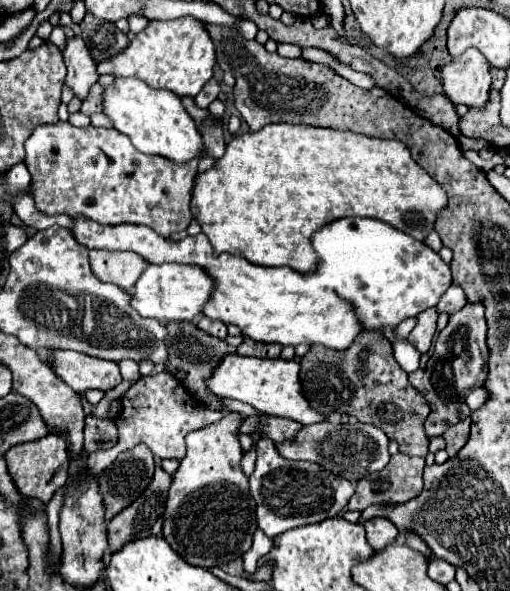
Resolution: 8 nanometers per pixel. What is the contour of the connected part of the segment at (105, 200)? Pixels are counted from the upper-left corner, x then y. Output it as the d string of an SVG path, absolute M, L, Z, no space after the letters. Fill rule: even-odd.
M56 123L56 125L42 125L36 127L32 137L26 141L26 167L32 175L34 187L34 201L40 211L48 215L56 213L80 213L86 215L102 225L120 225L120 223L136 223L148 225L158 235L170 237L176 231L184 231L192 219L190 213L190 191L194 185L194 175L200 159L188 163L172 163L164 157L142 155L124 133L116 129L102 129L102 127L86 127L78 129L70 123Z

